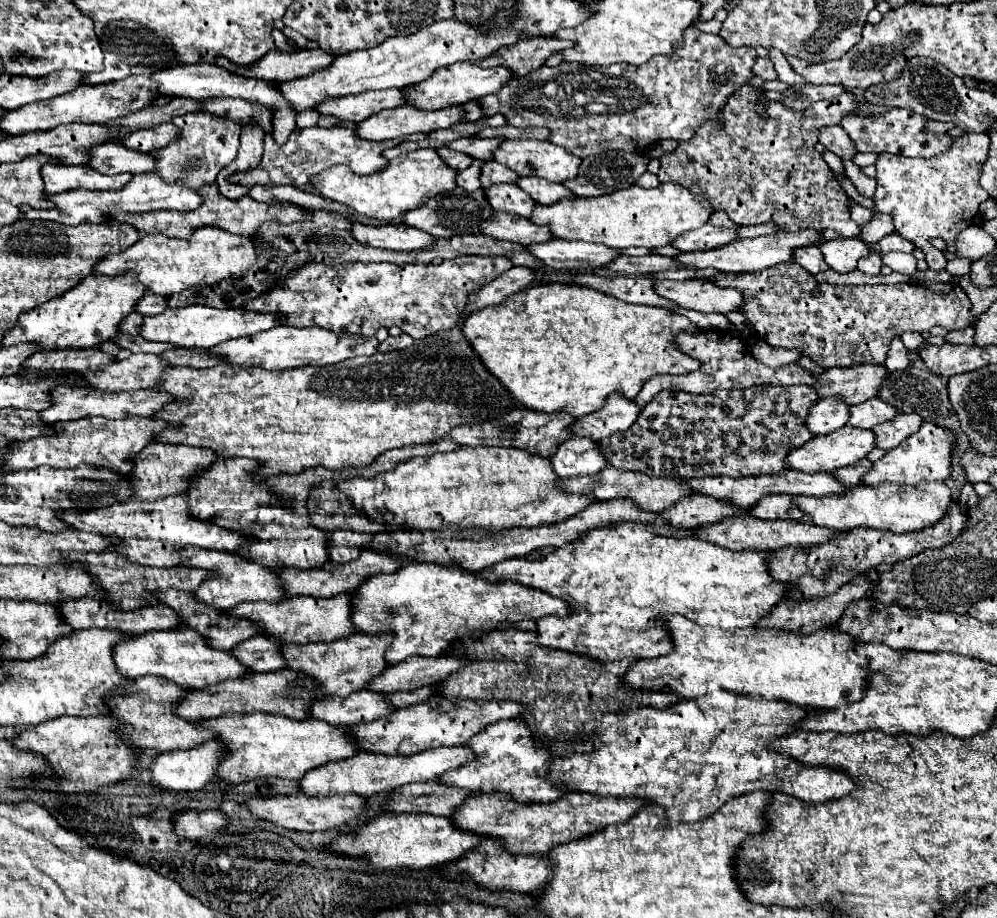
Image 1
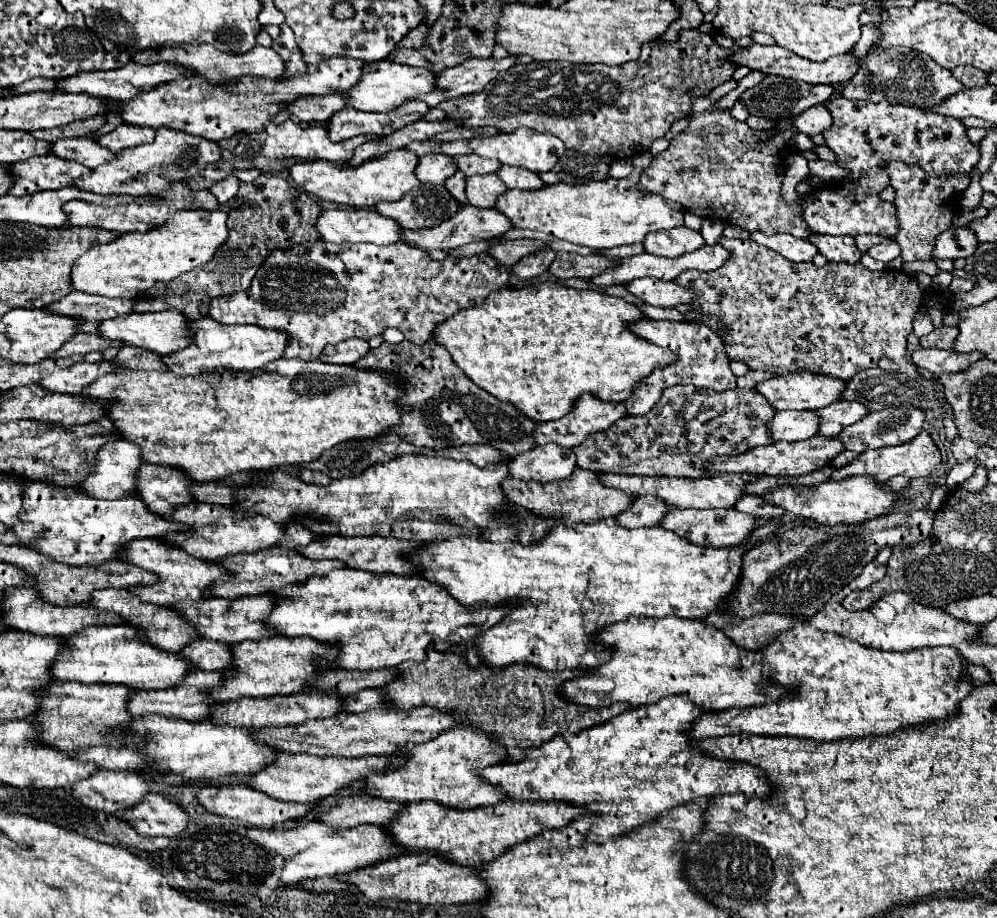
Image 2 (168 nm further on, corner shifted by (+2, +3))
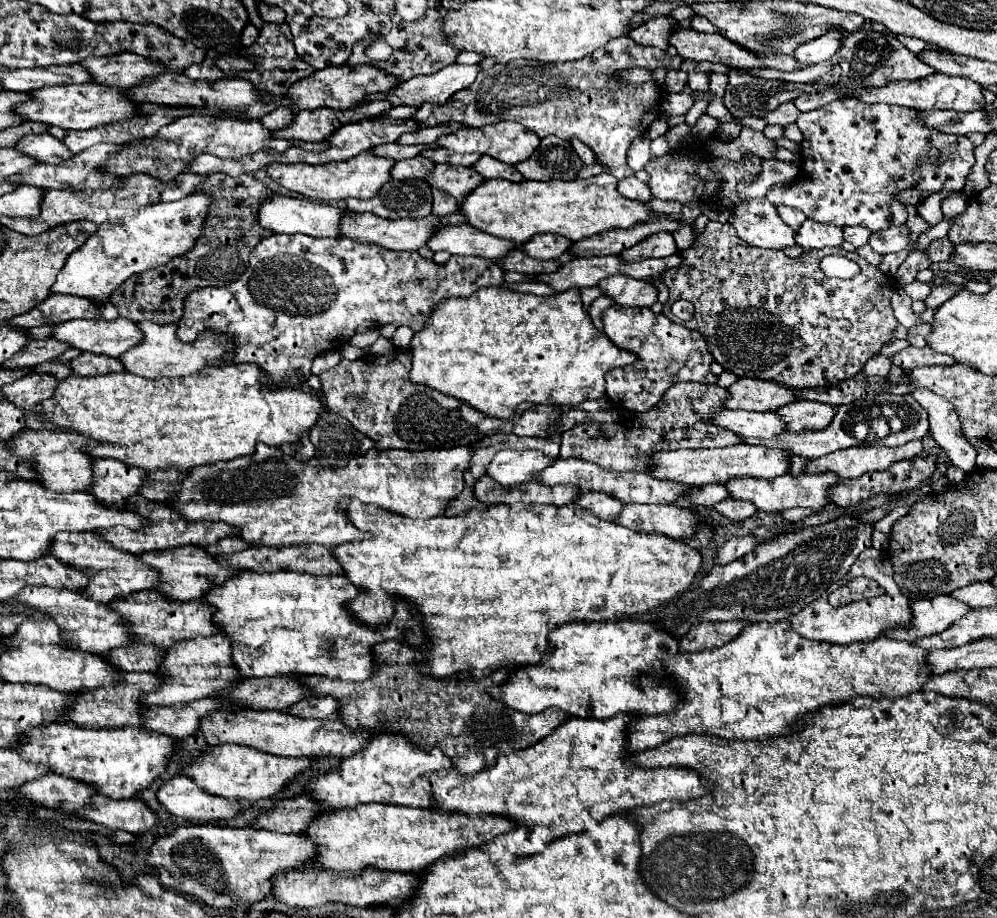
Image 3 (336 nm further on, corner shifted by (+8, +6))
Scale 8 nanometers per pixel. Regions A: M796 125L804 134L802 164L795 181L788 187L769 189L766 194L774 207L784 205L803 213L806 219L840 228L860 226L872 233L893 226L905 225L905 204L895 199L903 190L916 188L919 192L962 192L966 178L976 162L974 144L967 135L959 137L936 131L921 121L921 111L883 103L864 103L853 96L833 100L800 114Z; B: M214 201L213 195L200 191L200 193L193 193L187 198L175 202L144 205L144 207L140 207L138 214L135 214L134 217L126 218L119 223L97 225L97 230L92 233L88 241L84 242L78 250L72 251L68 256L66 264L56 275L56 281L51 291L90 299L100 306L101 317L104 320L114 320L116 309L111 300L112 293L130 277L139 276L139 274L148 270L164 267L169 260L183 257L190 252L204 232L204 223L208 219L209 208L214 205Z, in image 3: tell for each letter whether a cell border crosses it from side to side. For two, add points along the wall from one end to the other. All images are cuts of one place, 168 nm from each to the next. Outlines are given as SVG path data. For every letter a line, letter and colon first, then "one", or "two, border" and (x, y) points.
A: one
B: one

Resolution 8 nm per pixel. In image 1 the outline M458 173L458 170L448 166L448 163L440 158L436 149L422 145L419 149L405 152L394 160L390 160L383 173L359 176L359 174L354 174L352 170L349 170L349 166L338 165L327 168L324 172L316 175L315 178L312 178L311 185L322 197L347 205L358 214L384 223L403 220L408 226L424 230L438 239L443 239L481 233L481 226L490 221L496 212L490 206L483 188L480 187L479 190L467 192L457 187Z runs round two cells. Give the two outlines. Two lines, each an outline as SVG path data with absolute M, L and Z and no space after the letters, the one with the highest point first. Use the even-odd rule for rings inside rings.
M422 145L419 149L405 152L390 160L383 173L359 176L349 170L349 166L338 165L327 168L312 178L311 185L324 198L351 207L356 213L374 218L384 223L402 220L404 214L421 206L434 197L457 190L459 171L440 158L436 149Z
M483 188L473 192L457 189L434 197L425 206L404 214L403 221L413 228L424 230L438 239L481 233L481 226L490 221L496 211L490 206Z

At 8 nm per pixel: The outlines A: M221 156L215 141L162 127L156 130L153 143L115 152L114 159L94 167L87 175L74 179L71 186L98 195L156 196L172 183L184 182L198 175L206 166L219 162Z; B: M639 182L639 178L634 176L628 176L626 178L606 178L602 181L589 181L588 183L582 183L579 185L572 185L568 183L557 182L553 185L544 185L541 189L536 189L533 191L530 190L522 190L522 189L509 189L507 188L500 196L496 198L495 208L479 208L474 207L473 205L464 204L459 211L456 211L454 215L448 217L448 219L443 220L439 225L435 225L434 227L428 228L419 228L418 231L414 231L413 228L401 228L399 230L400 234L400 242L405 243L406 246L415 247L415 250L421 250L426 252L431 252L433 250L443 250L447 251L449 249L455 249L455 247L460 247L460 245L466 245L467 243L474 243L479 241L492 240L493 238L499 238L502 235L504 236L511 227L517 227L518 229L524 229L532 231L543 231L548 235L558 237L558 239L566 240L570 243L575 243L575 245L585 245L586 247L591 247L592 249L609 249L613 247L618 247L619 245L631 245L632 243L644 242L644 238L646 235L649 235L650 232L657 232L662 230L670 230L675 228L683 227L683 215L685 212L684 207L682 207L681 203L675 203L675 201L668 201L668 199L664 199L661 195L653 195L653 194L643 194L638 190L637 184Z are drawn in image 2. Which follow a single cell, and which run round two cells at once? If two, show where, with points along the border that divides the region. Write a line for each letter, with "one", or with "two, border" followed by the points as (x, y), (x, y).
A: one
B: two, border (495, 207), (507, 218), (511, 226)

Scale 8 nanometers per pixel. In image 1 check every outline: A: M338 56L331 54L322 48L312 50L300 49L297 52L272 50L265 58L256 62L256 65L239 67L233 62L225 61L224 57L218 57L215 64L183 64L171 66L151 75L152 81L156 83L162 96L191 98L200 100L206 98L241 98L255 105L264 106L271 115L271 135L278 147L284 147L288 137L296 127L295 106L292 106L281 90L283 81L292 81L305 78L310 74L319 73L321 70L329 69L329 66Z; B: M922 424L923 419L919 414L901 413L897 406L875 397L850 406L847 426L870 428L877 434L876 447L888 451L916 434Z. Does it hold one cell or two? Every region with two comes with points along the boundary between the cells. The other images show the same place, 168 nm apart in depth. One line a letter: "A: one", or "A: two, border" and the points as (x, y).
A: two, border (215, 64), (222, 65), (236, 73), (275, 79), (281, 82)
B: two, border (900, 413), (885, 421), (870, 428)

